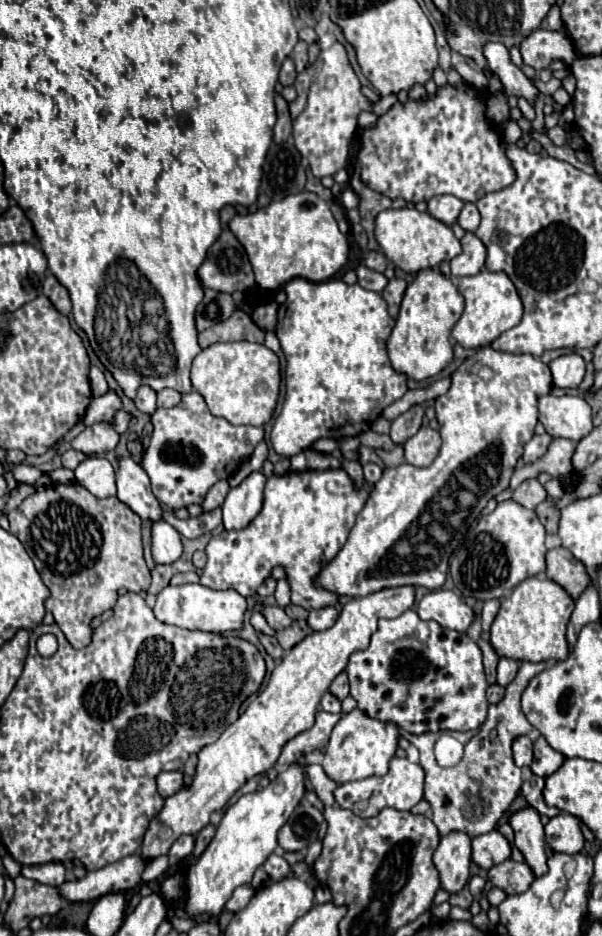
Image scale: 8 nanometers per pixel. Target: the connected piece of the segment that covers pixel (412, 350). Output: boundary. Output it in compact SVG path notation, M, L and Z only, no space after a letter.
M436 269L420 271L404 293L400 315L388 339L388 357L392 367L416 381L438 375L452 361L450 331L460 319L462 311L464 297L450 277L444 277Z

